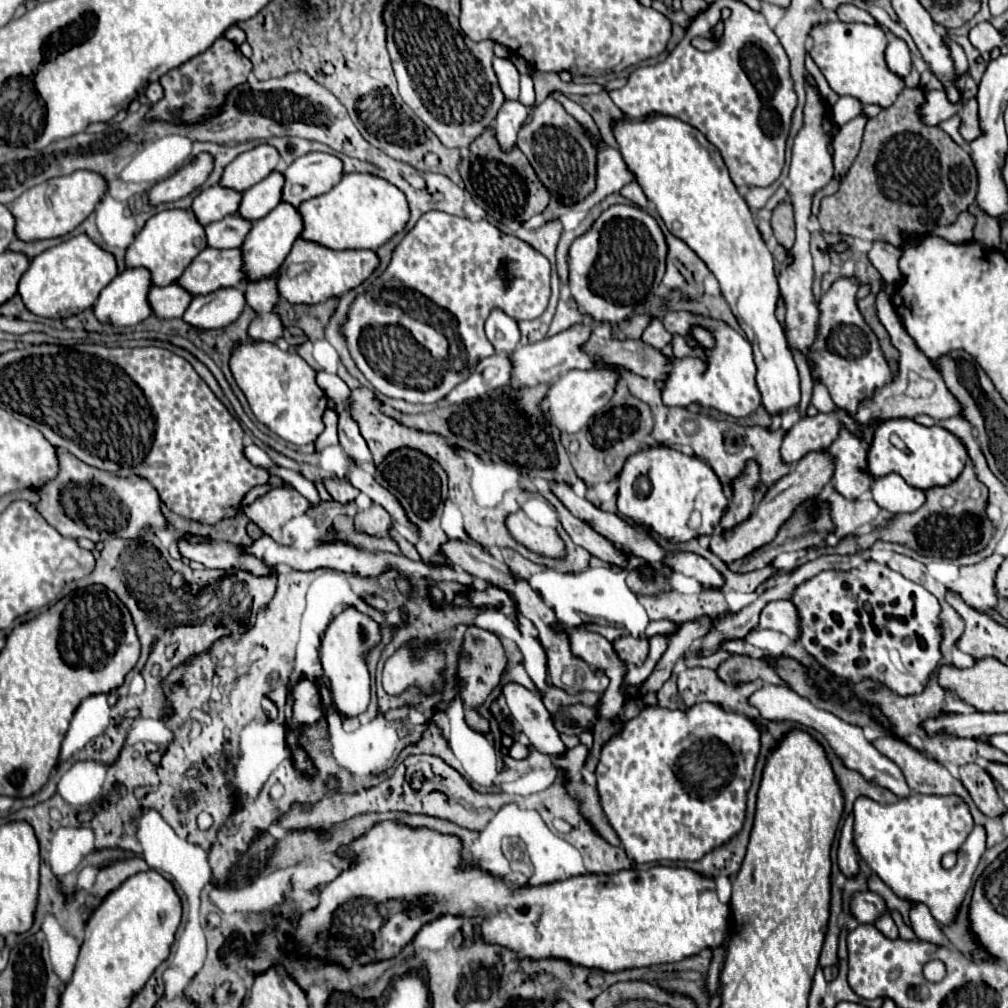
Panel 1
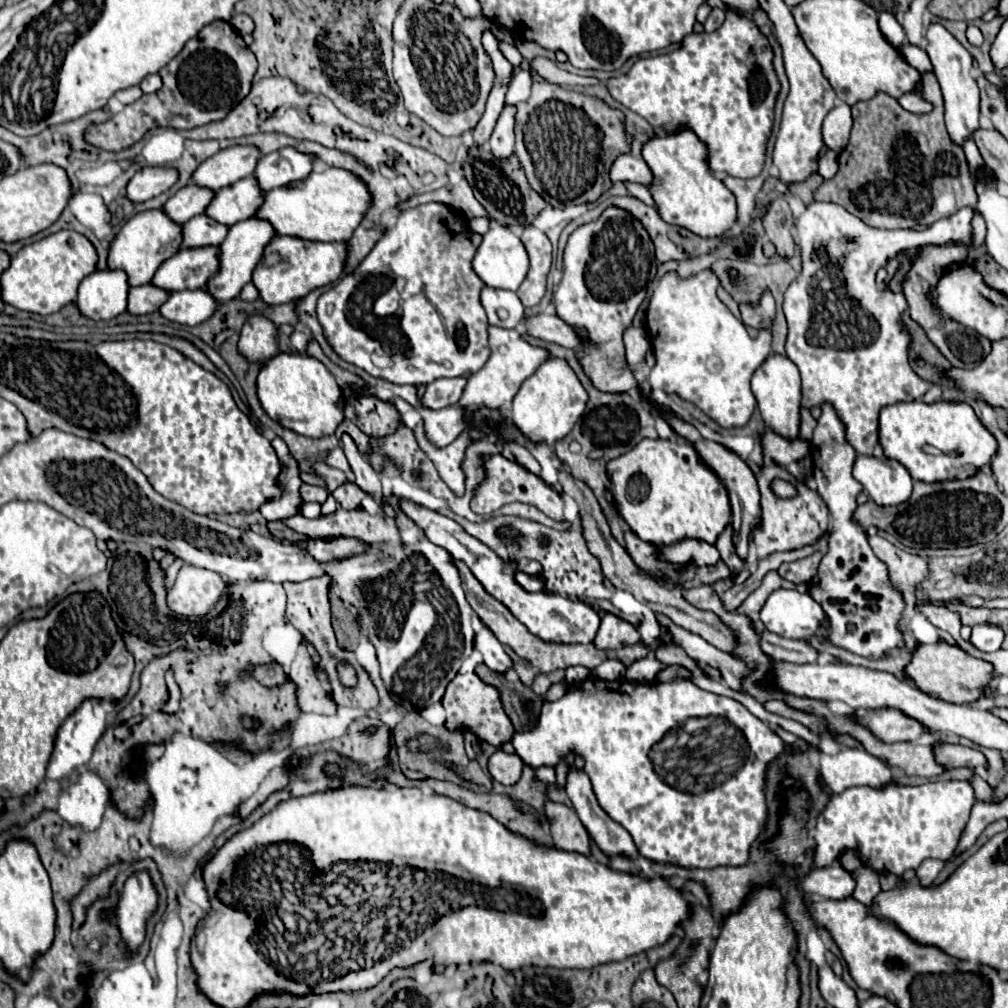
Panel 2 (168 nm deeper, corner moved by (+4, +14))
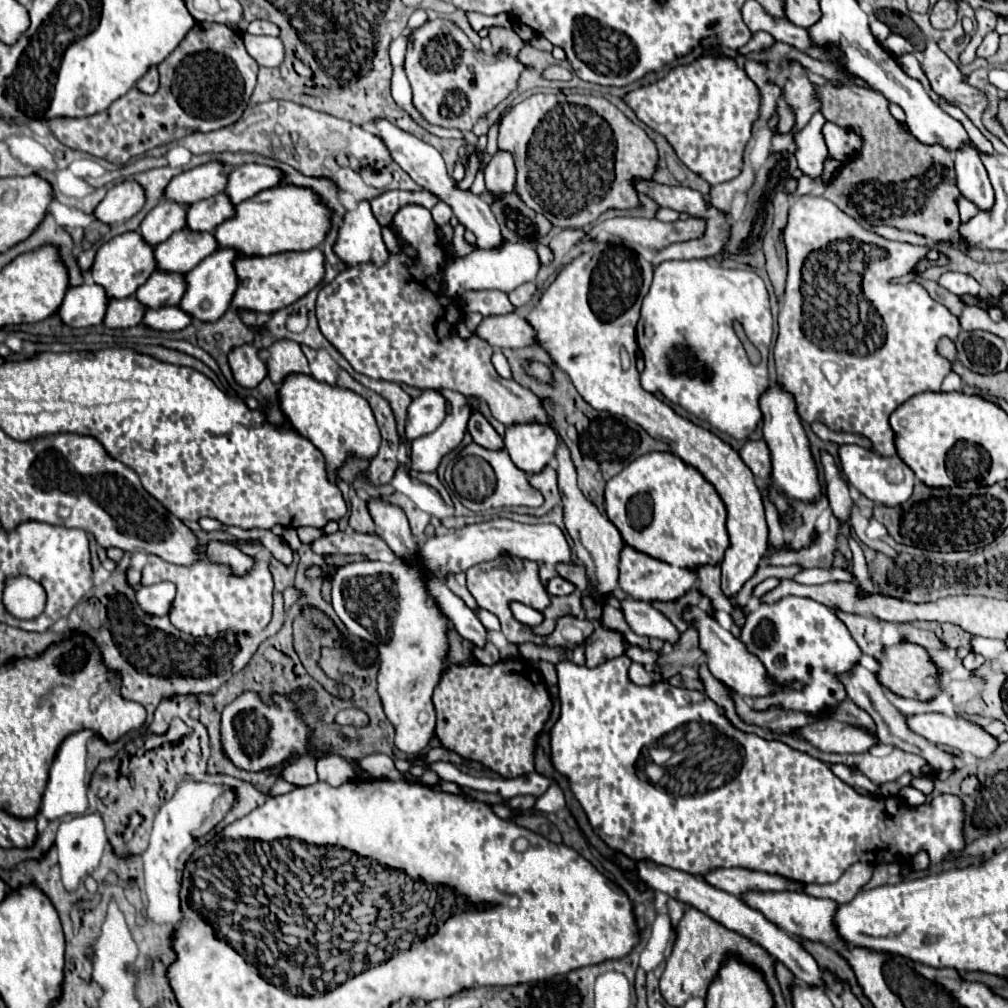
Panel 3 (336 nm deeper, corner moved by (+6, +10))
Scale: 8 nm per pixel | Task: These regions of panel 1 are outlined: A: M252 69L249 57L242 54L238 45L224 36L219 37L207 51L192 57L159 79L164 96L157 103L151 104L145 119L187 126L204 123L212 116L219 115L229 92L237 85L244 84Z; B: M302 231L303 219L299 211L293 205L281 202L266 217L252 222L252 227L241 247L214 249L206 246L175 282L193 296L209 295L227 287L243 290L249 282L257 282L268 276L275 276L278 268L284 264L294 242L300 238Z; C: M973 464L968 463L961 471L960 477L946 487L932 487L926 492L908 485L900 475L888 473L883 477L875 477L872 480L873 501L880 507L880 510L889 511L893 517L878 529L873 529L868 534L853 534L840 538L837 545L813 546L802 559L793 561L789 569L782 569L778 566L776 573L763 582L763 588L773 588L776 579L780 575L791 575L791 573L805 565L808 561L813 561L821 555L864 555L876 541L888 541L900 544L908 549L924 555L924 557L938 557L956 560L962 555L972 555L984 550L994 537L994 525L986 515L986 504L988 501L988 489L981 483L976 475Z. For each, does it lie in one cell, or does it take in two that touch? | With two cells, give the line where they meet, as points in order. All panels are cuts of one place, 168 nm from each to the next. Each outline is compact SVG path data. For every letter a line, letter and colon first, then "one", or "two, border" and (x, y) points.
A: one
B: two, border (239, 248), (242, 256), (243, 281), (246, 284)
C: two, border (925, 492), (924, 501), (916, 510), (893, 515)

